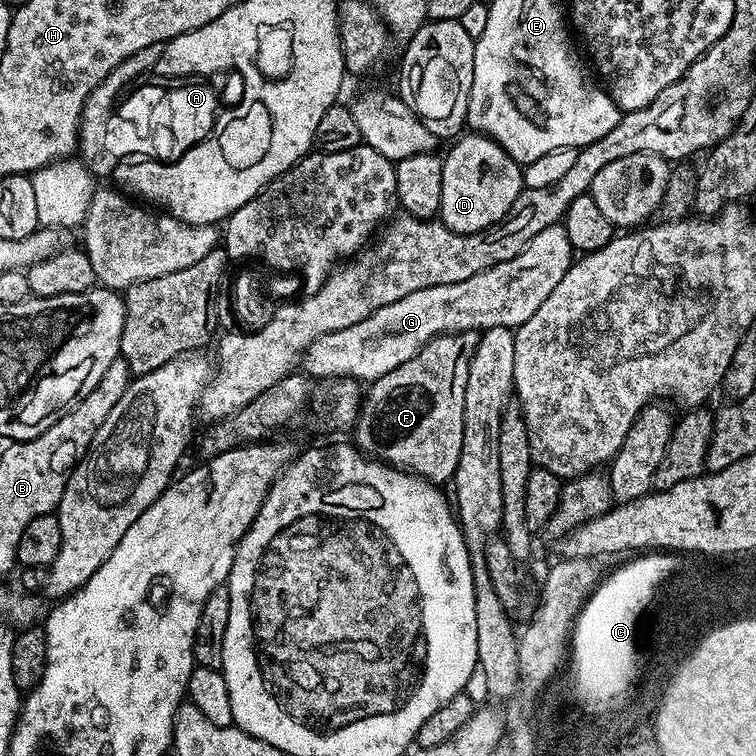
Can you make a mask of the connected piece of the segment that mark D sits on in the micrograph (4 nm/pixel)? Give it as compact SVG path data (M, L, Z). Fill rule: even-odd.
M464 134L453 144L456 145L442 156L442 202L438 219L458 234L481 232L486 226L498 223L525 188L522 166L488 136Z

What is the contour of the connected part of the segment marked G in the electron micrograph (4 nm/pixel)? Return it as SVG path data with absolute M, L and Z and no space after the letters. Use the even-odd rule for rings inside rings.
M561 223L552 224L534 236L527 246L508 262L500 262L482 270L474 274L474 278L466 278L466 282L450 282L446 286L430 286L426 290L414 290L414 294L406 298L398 298L398 302L390 306L382 306L382 310L370 314L370 318L354 326L346 326L346 330L338 330L318 338L304 351L303 371L313 378L350 376L354 380L371 382L390 374L390 370L402 366L402 362L410 362L410 358L414 358L414 354L418 354L422 346L430 343L435 336L445 336L455 332L479 334L485 328L515 330L537 313L538 307L546 302L549 295L554 292L554 288L562 282L562 277L571 266L575 254L564 226Z

